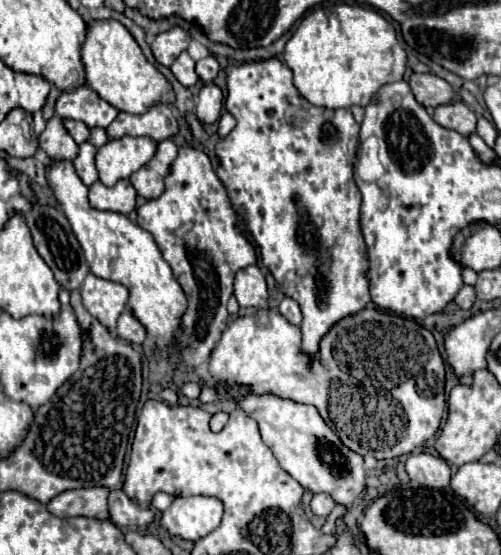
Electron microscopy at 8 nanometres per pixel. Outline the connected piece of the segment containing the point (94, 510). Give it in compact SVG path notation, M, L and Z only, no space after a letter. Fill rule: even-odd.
M92 486L80 490L66 490L48 502L48 510L58 518L86 516L96 520L108 520L108 488Z

